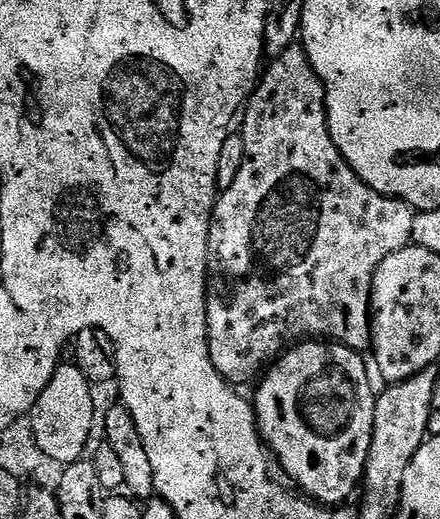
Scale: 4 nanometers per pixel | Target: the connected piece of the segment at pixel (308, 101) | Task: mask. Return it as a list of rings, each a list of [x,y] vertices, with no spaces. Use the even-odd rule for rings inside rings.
[[[303,47],[288,48],[269,64],[272,65],[263,69],[256,90],[248,97],[243,109],[244,161],[232,185],[219,193],[212,210],[212,233],[208,236],[208,349],[220,377],[233,386],[255,381],[289,348],[313,338],[327,338],[361,354],[367,353],[372,346],[372,279],[385,258],[413,243],[412,232],[417,221],[413,209],[407,204],[391,196],[379,196],[373,188],[363,184],[346,158],[342,158],[338,146],[334,146],[334,138],[328,129],[328,108],[324,105],[324,83],[318,78]]]

